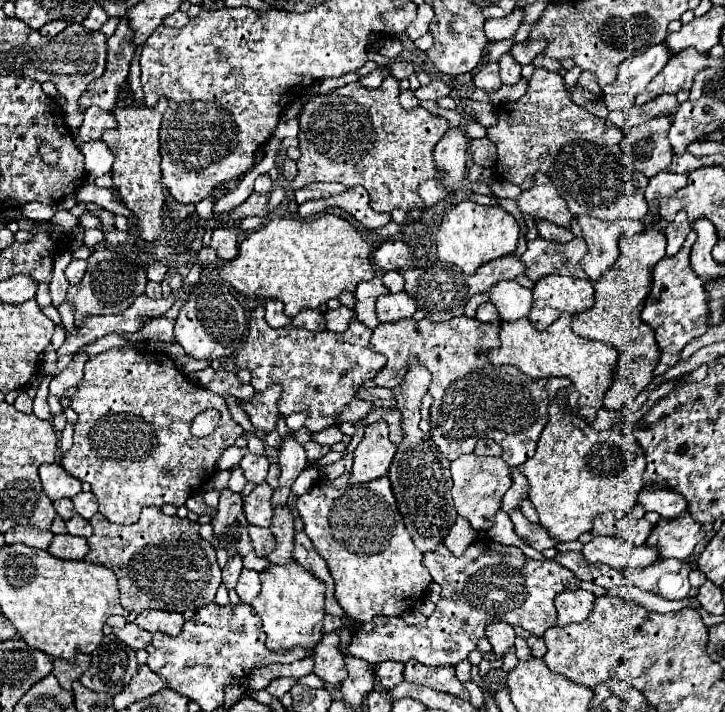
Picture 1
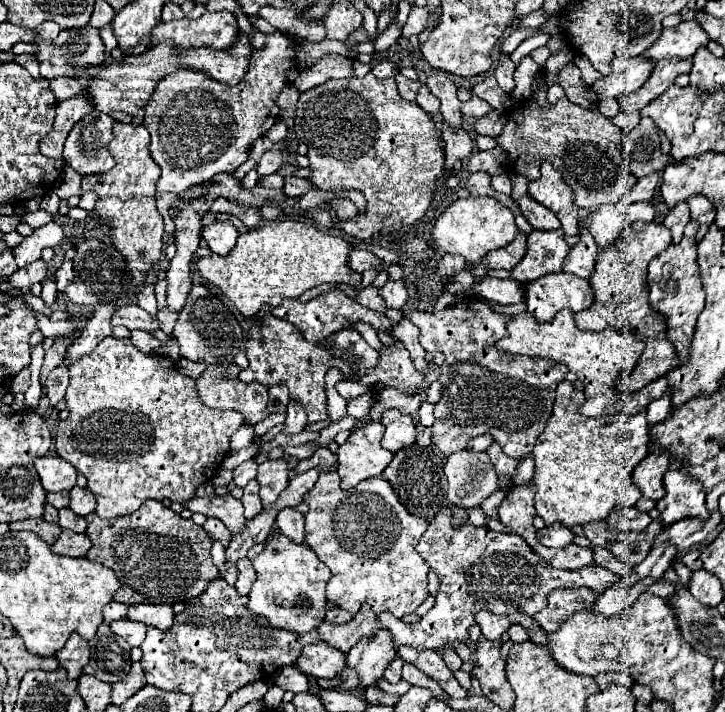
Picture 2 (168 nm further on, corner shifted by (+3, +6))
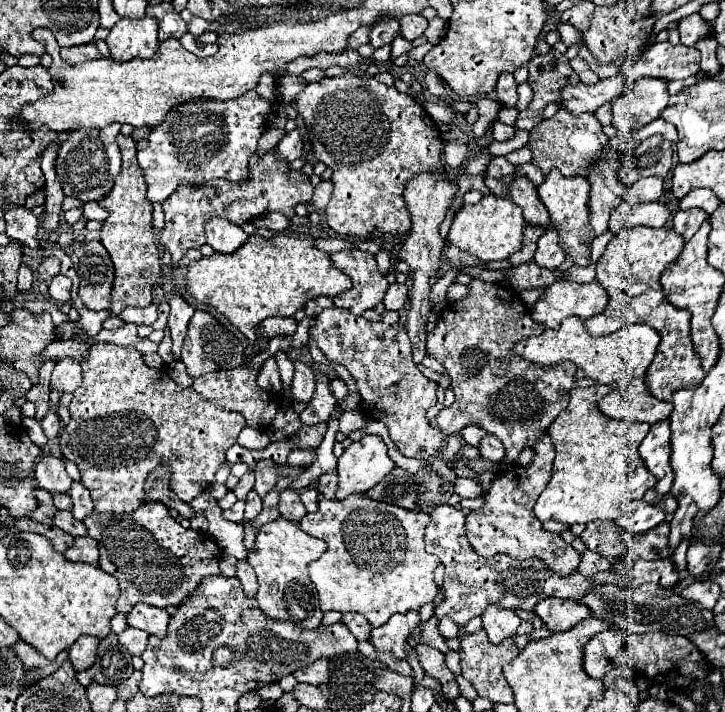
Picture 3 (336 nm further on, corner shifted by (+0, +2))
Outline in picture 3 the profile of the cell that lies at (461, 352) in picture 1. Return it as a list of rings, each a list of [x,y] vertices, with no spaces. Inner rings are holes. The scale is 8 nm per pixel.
[[[472,279],[468,295],[448,303],[436,329],[428,335],[428,355],[436,357],[450,375],[454,403],[444,407],[436,425],[442,433],[460,433],[466,425],[476,423],[488,433],[494,433],[506,449],[504,463],[518,463],[524,447],[532,447],[542,431],[568,405],[568,391],[574,385],[574,363],[536,365],[514,353],[514,345],[526,337],[544,333],[546,327],[536,323],[530,309],[520,299],[520,293],[506,283],[486,283]]]

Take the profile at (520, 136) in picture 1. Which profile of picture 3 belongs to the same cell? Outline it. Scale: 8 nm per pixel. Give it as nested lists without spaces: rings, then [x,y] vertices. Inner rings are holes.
[[[556,111],[552,119],[542,121],[536,129],[530,131],[528,147],[534,153],[532,163],[542,169],[544,175],[550,173],[552,167],[556,167],[564,177],[576,177],[576,175],[588,175],[590,165],[594,165],[600,159],[614,159],[620,153],[604,153],[604,147],[608,145],[608,137],[602,133],[602,125],[592,113],[582,113],[578,117],[570,115],[568,111]]]

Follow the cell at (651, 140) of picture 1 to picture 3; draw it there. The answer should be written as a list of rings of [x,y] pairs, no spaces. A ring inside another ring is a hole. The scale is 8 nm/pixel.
[[[662,135],[648,137],[642,141],[634,155],[628,157],[622,165],[622,183],[632,187],[642,177],[660,177],[666,179],[668,171],[672,169],[672,143]]]

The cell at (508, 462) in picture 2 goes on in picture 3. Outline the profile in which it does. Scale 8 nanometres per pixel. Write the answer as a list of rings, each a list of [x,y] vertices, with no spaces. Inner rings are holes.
[[[486,435],[486,439],[482,439],[480,443],[480,455],[488,461],[494,461],[494,463],[500,463],[502,457],[504,457],[504,445],[502,441],[496,437],[496,435]]]

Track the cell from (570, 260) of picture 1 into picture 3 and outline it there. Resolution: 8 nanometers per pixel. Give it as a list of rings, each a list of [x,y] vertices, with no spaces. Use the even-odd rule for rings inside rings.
[[[548,229],[540,239],[538,239],[538,249],[534,253],[534,263],[546,269],[558,269],[564,261],[564,251],[558,245],[558,233],[554,229]]]

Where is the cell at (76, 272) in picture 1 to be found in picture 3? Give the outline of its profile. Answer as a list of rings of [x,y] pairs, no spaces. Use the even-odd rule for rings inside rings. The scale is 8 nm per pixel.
[[[56,275],[48,287],[50,297],[58,303],[66,303],[70,301],[70,287],[72,287],[72,281],[66,275]]]

